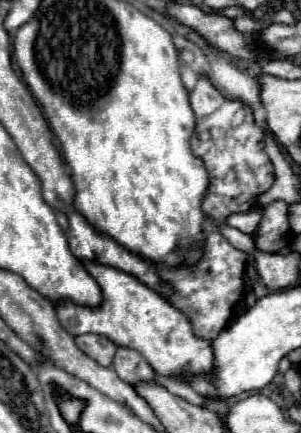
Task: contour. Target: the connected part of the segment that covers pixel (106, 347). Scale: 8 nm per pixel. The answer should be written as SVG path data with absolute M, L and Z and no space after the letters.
M81 334L75 338L75 342L87 356L95 358L101 366L111 366L117 346L109 338L99 334Z

